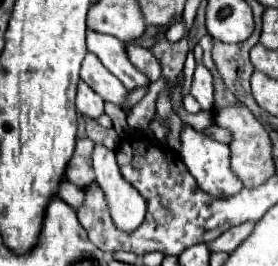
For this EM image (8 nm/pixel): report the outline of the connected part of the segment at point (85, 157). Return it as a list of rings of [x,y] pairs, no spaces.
[[[78,139],[76,141],[76,149],[74,155],[66,167],[66,179],[70,183],[76,183],[78,187],[86,187],[92,183],[94,179],[94,171],[92,171],[92,147],[94,141],[90,139]]]

